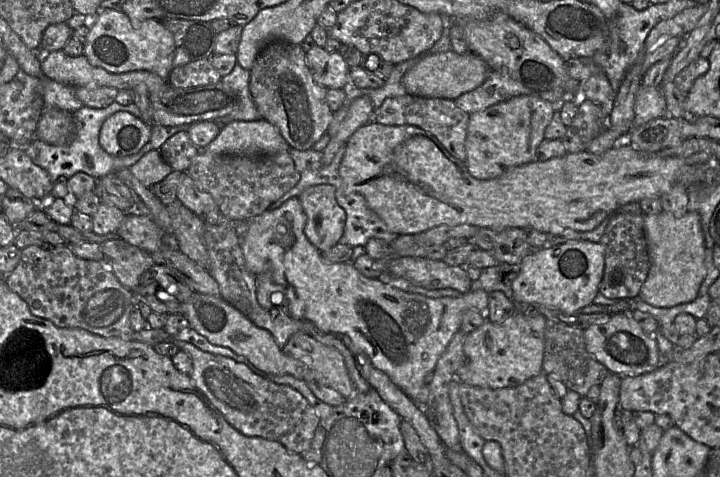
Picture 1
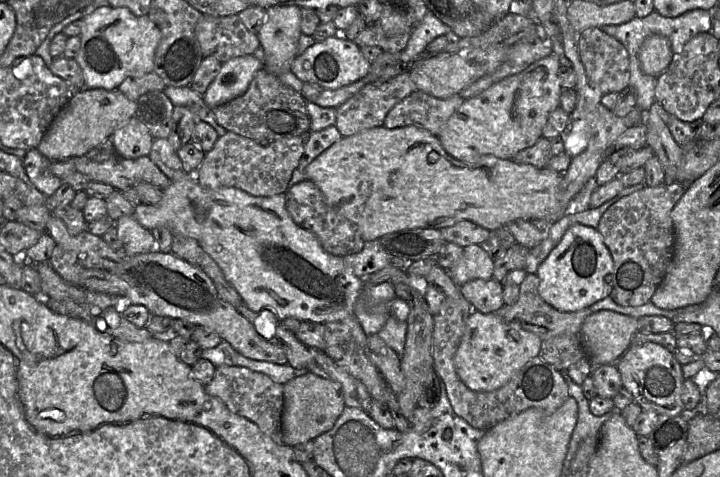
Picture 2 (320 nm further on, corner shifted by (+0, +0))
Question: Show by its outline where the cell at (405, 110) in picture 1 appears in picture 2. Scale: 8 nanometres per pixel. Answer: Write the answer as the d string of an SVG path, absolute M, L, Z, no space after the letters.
M417 90L398 102L388 112L383 126L388 129L415 126L437 137L463 102L464 99L459 94L439 99Z

